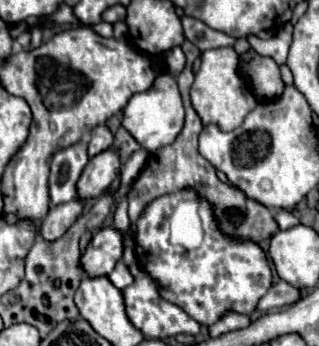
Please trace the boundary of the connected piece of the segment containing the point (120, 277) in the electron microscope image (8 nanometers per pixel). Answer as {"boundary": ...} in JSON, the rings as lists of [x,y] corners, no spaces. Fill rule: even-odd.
{"boundary":[[[118,261],[116,263],[116,267],[114,267],[114,271],[108,275],[108,279],[118,287],[118,289],[124,289],[124,287],[128,287],[134,279],[132,279],[132,275],[130,275],[130,271],[128,271],[128,267],[124,265],[124,261]]]}

